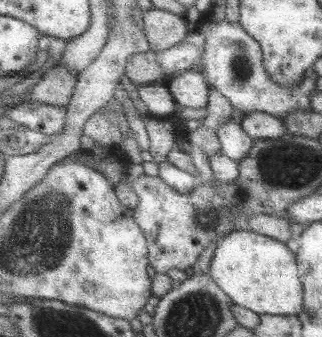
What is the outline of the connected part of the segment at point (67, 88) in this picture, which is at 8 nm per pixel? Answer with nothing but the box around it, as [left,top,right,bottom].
[28,66,79,107]

